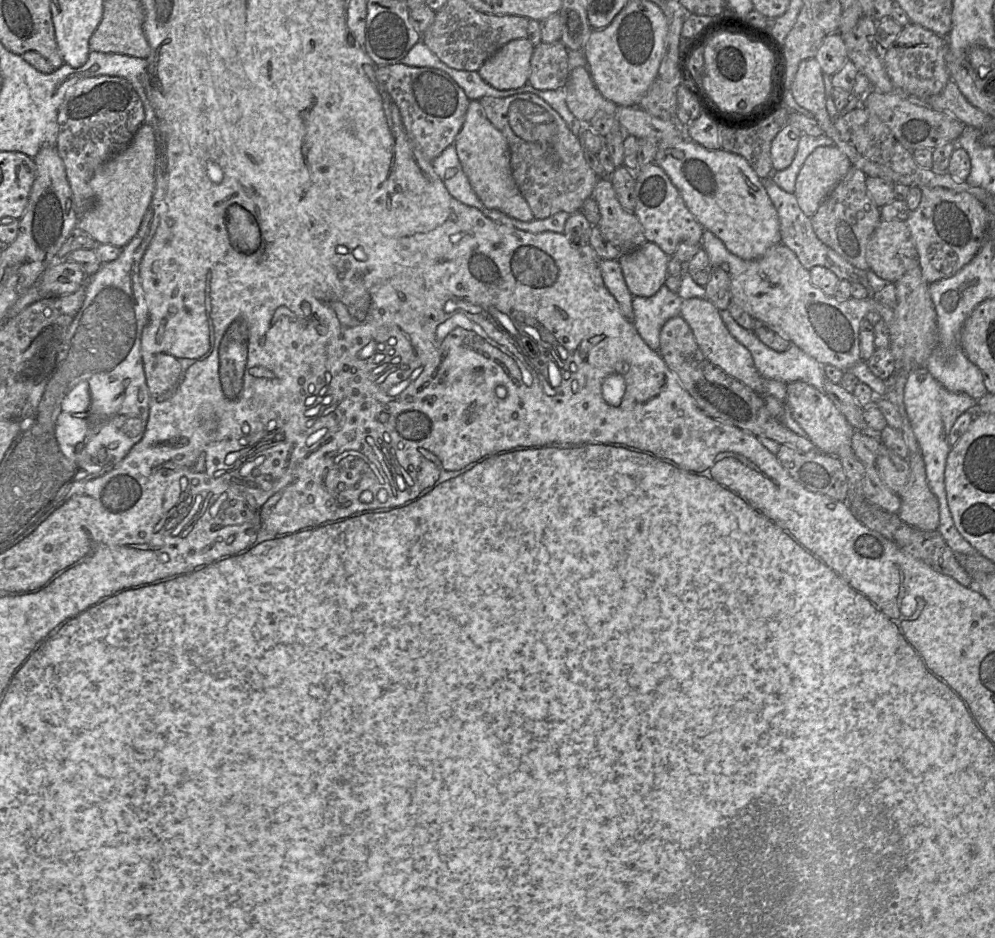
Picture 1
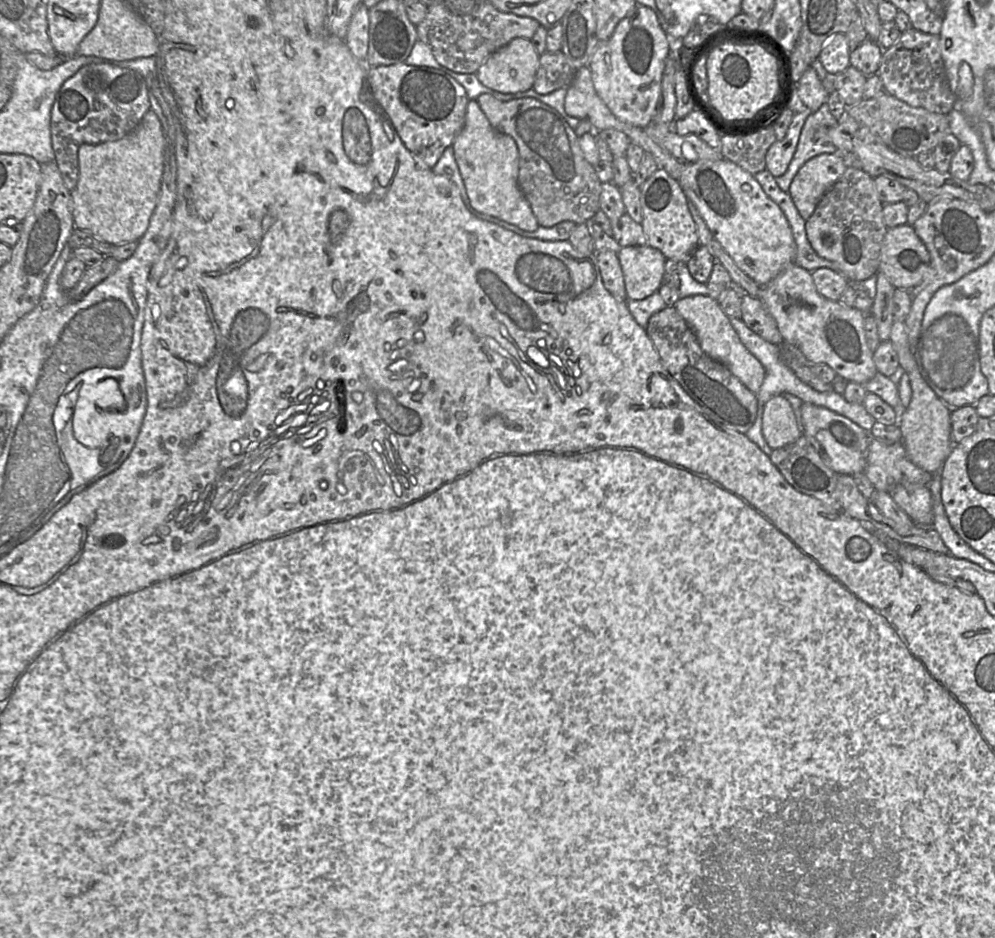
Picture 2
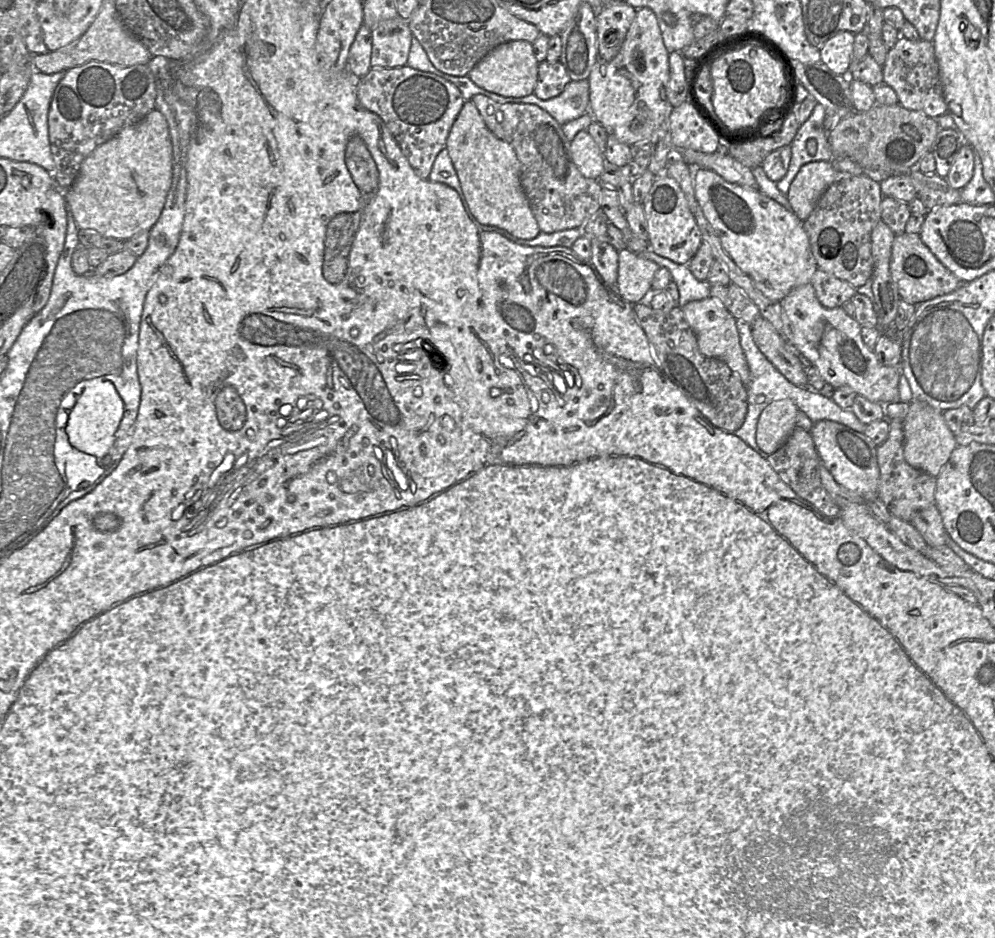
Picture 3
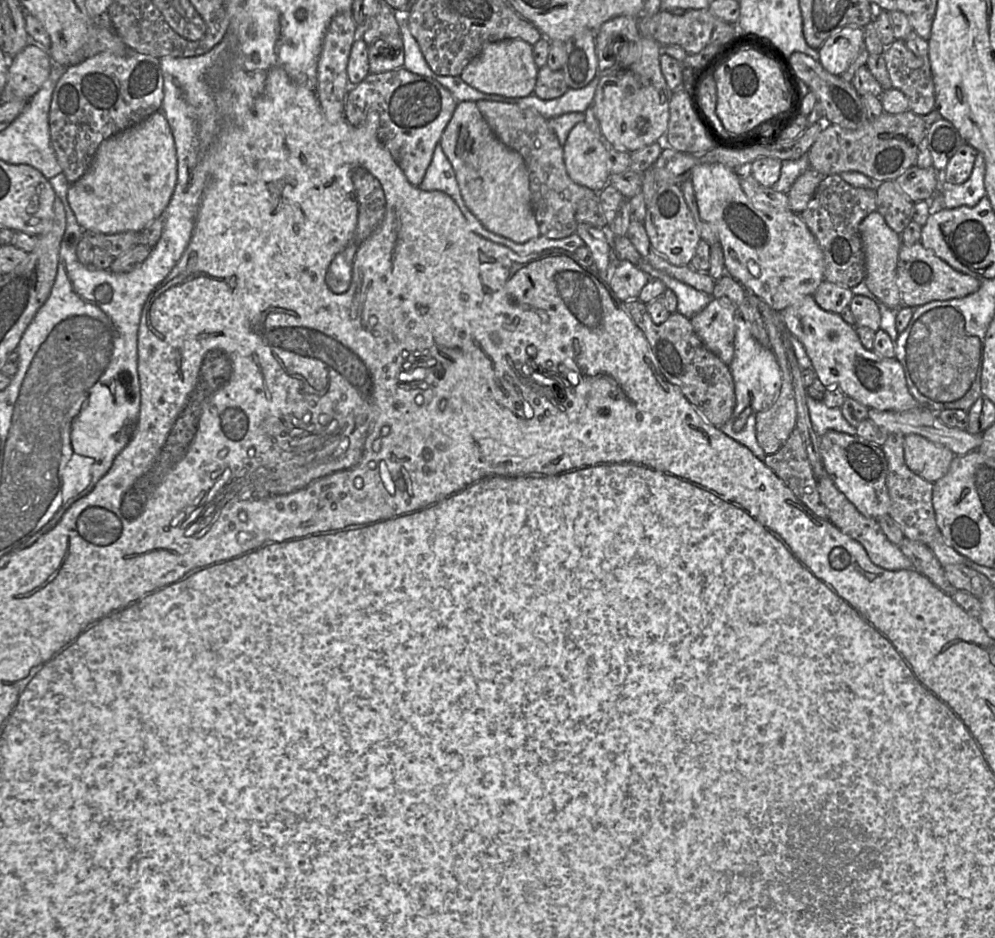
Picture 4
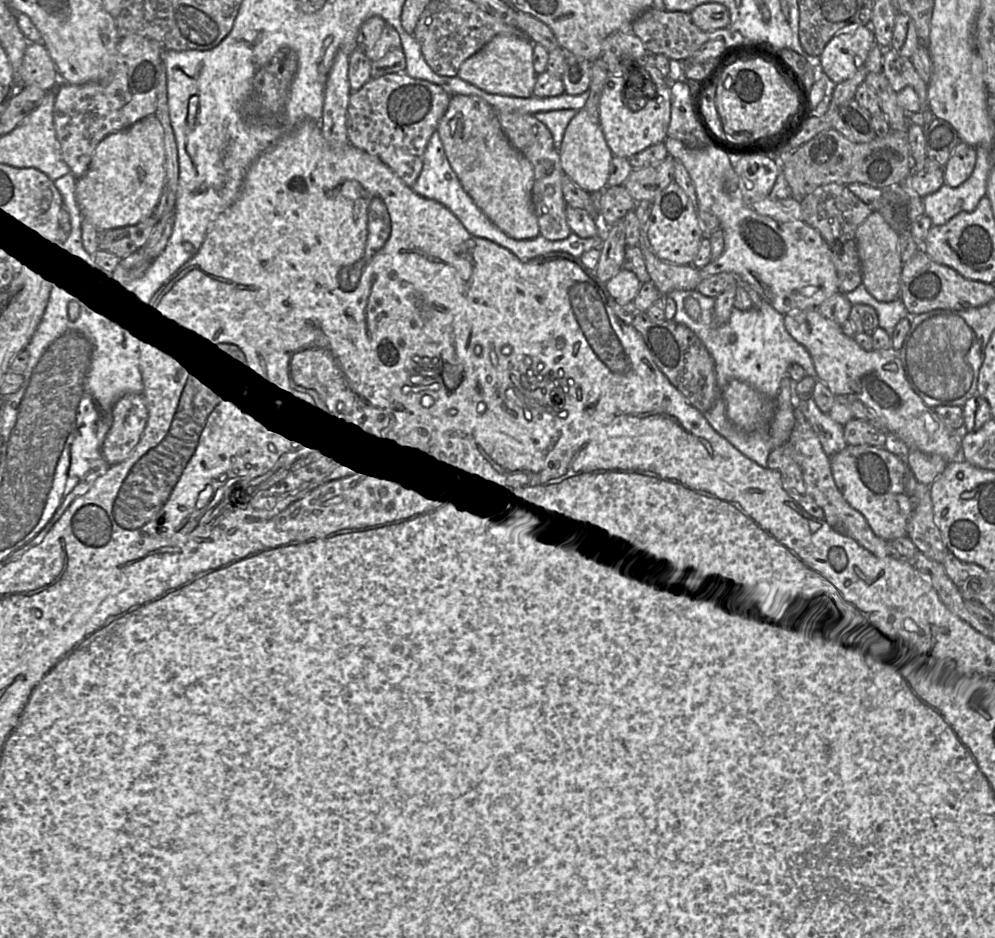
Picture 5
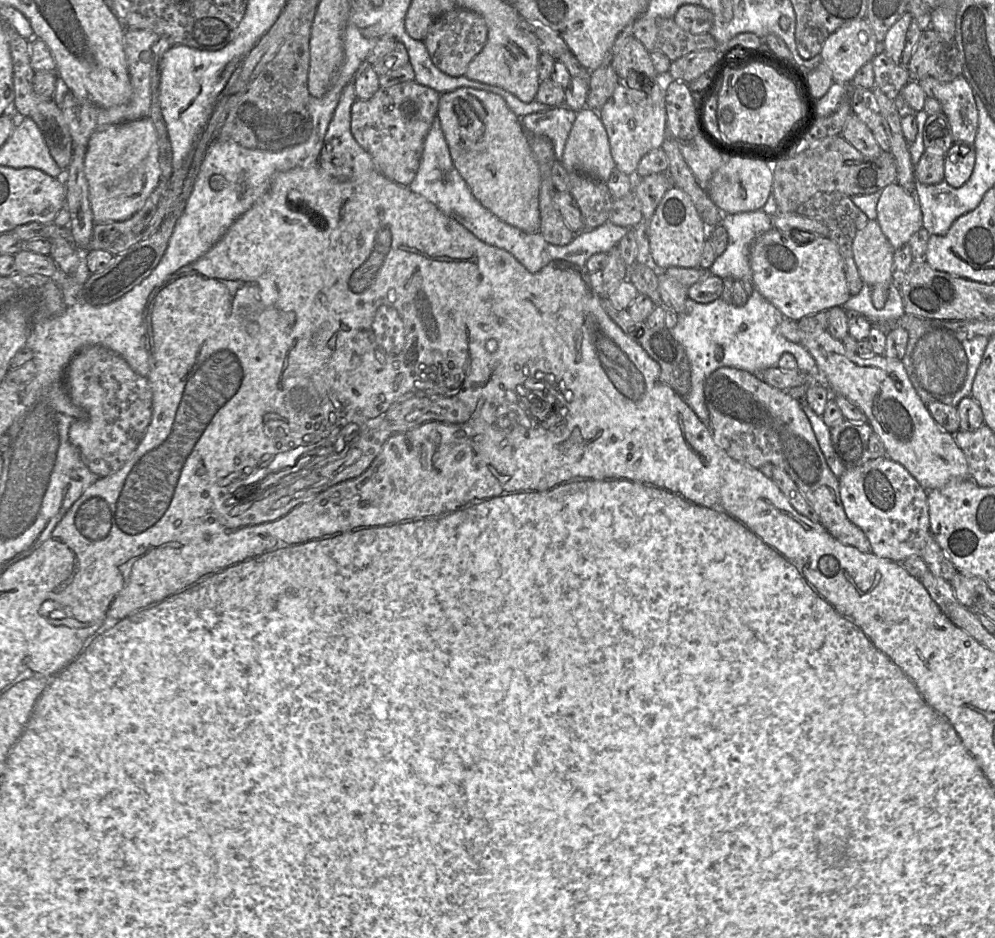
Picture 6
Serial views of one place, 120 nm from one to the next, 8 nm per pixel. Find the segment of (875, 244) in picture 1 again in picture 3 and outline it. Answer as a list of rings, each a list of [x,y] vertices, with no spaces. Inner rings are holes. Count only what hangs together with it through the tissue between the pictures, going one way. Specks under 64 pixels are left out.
[[[919,234],[896,235],[892,244],[890,272],[900,297],[915,305],[937,296],[951,293],[967,283],[957,278],[931,252]]]

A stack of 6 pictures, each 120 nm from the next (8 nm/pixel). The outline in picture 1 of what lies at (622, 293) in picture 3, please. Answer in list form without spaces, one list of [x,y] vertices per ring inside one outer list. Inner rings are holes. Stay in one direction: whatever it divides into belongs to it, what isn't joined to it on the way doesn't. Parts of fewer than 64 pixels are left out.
[[[646,241],[618,259],[627,287],[633,296],[651,297],[664,285],[670,256],[655,243]]]

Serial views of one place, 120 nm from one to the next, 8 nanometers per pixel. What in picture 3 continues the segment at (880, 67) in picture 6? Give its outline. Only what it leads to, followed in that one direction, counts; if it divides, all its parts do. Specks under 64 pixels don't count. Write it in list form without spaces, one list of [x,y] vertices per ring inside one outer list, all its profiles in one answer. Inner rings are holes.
[[[899,36],[895,45],[887,51],[882,73],[883,82],[896,92],[898,103],[904,108],[921,111],[932,118],[947,113],[948,108],[943,96],[939,66],[932,41],[909,40]]]

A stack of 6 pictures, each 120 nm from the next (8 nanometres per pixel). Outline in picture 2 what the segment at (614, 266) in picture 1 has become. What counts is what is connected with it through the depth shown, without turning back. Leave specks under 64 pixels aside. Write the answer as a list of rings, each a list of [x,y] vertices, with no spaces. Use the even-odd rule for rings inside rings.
[[[611,250],[598,251],[595,253],[595,259],[604,287],[617,299],[626,301],[628,298],[617,253]]]

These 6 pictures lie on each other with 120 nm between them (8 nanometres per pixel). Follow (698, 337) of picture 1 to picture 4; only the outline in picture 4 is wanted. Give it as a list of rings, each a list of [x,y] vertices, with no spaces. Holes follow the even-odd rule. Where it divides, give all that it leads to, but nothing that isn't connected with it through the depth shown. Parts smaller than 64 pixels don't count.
[[[713,298],[690,322],[705,347],[727,366],[734,356],[736,308],[727,299]]]

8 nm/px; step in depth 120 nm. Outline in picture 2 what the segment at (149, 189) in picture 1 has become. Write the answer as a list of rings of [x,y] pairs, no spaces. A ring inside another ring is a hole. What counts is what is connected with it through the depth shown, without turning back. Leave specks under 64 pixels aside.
[[[151,109],[143,116],[138,126],[125,137],[100,144],[82,144],[78,149],[78,183],[71,191],[75,228],[89,231],[113,246],[139,241],[148,228],[160,194],[164,149],[163,128],[159,118]]]

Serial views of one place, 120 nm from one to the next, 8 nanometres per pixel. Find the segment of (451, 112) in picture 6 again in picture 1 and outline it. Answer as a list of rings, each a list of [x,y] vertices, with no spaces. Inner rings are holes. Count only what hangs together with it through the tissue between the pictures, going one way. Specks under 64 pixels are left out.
[[[480,101],[469,102],[464,124],[456,136],[454,146],[474,192],[487,208],[519,221],[534,220],[534,214],[513,178],[507,139],[488,120]]]

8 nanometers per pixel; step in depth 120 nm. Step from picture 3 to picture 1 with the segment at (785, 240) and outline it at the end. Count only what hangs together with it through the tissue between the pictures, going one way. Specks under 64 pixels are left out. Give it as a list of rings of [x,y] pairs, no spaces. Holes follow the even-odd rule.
[[[689,140],[679,144],[658,143],[654,163],[668,175],[686,207],[702,227],[718,237],[732,254],[744,260],[754,260],[762,257],[772,246],[781,243],[777,211],[762,180],[740,155],[722,149],[708,150]]]

